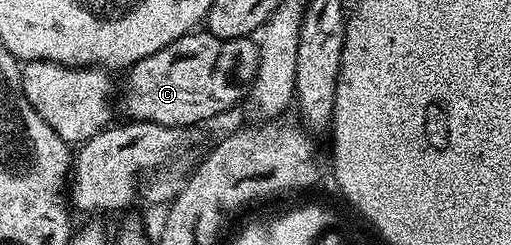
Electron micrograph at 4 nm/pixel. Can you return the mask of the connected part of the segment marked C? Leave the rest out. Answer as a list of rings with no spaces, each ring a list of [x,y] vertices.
[[[192,31],[174,40],[168,47],[146,56],[127,71],[125,87],[125,109],[127,117],[137,121],[154,121],[161,126],[192,128],[229,110],[250,86],[259,66],[259,46],[248,36],[223,39],[209,33]]]

